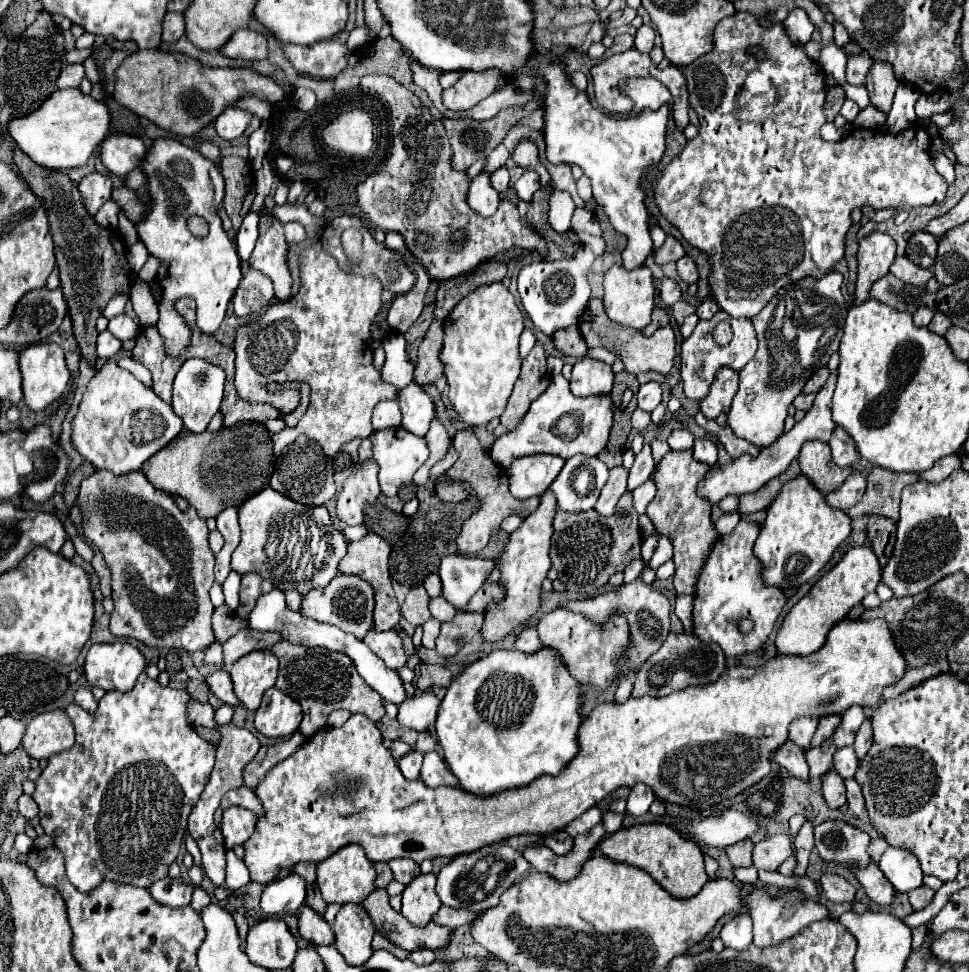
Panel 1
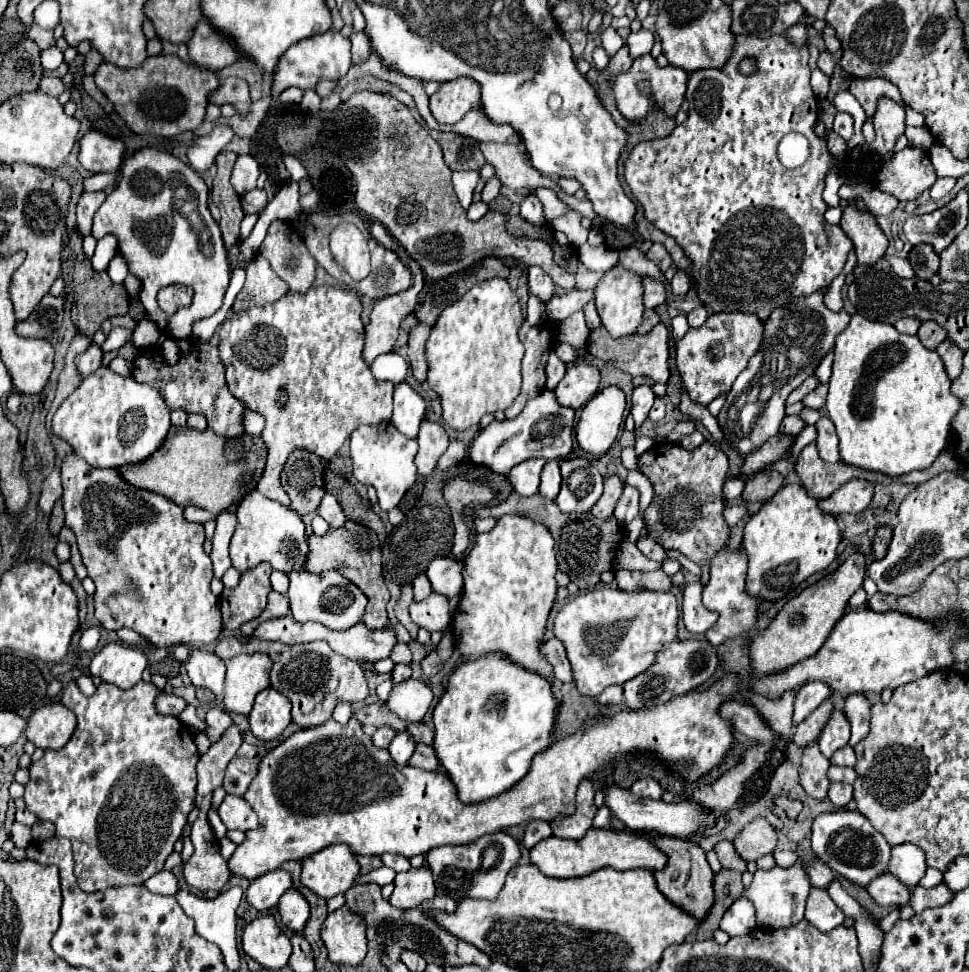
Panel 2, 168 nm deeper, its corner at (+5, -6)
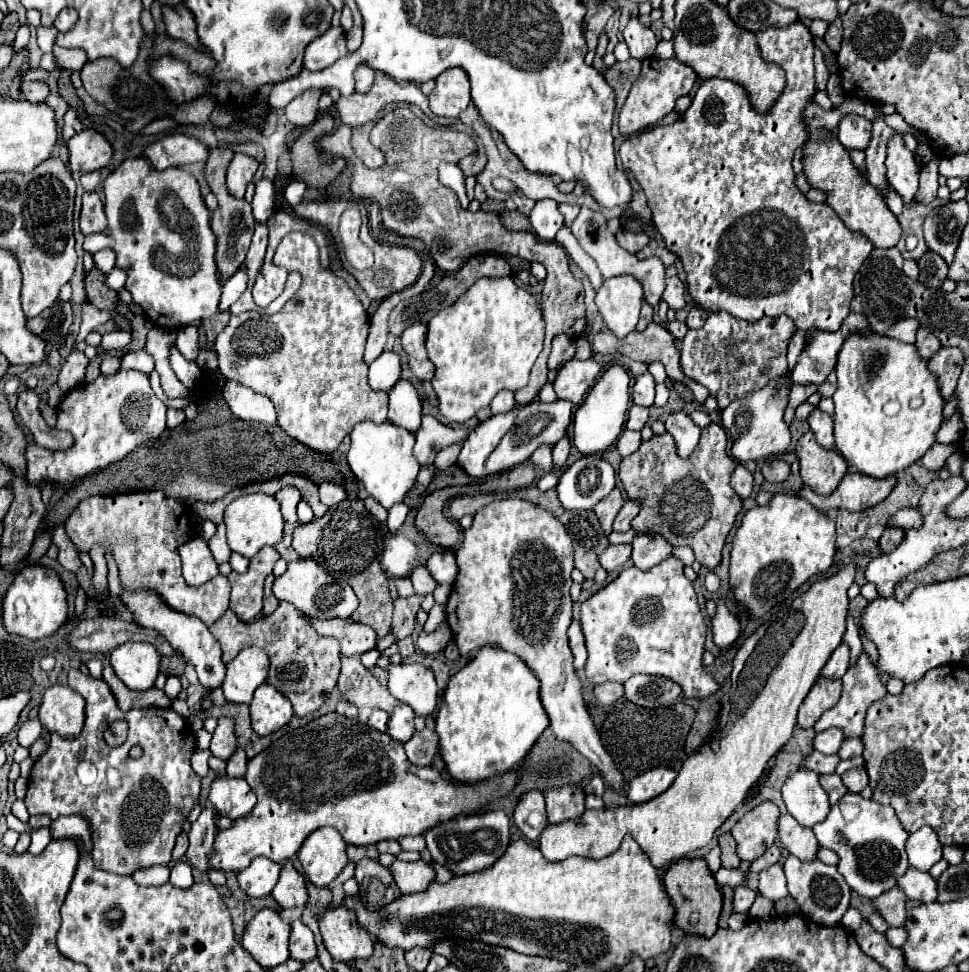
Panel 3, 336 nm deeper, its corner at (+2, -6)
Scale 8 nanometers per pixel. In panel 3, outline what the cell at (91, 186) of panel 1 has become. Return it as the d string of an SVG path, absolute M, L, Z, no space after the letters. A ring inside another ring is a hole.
M95 192L83 194L83 208L81 208L81 232L93 234L105 228L105 214L103 214L103 202Z

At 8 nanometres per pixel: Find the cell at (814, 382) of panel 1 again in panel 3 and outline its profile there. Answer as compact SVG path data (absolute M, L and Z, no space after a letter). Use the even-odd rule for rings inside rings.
M793 384L793 386L791 386L789 404L787 404L787 408L785 408L785 422L787 422L787 424L791 422L795 408L797 408L801 402L805 402L805 400L807 400L811 394L815 394L815 392L817 392L817 386L815 386L815 384Z

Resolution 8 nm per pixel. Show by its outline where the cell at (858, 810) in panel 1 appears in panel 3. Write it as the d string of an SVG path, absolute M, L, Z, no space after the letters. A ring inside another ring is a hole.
M813 750L809 756L807 756L807 760L803 760L801 762L801 766L803 768L811 768L813 772L817 772L817 774L833 774L835 772L835 768L837 768L837 764L839 764L839 756L835 754L835 756L825 756L825 754L819 754L817 750Z

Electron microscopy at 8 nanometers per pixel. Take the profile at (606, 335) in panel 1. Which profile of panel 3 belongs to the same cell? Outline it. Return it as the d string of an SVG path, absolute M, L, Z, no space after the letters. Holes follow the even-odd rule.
M651 322L643 332L637 332L637 330L635 330L635 332L627 334L625 338L615 338L615 334L611 334L609 330L599 332L599 334L593 338L593 352L595 352L595 354L603 354L603 356L619 352L619 354L625 356L627 360L635 360L635 362L643 362L643 364L661 362L661 364L665 366L667 376L671 378L671 380L679 380L679 382L683 382L685 386L689 386L693 397L700 402L700 404L703 405L705 398L709 396L709 392L705 386L699 386L695 380L691 380L691 378L683 374L683 370L681 370L681 366L679 366L679 352L677 352L677 348L673 346L673 336L667 332L665 326L661 326L661 324L657 324L657 322Z

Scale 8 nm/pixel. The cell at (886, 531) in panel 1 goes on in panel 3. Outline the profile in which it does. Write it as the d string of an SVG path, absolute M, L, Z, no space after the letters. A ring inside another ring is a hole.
M887 526L885 530L883 530L883 534L881 534L881 538L879 538L879 548L881 548L881 552L893 552L897 546L899 546L899 542L903 540L903 536L905 536L905 530L903 528L897 528L897 526Z

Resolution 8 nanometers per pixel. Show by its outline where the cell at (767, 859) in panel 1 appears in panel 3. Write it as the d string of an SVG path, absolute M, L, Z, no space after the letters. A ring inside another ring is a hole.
M763 802L747 812L731 830L737 842L741 860L757 860L777 838L779 808L773 802Z

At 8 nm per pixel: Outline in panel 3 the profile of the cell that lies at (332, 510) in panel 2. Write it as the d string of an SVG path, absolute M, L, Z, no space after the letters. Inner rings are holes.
M323 482L319 486L319 494L321 494L321 504L325 504L327 508L333 508L345 500L345 490L331 482Z

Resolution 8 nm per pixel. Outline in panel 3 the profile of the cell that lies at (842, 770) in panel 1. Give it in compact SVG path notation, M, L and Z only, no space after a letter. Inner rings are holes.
M847 738L839 750L839 756L843 758L851 758L851 756L861 756L863 752L863 744L861 738Z

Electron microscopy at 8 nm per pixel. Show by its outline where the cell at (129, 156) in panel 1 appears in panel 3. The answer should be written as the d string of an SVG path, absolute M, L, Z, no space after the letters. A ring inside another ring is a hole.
M83 130L69 140L69 166L73 172L93 172L111 164L113 148L95 130Z

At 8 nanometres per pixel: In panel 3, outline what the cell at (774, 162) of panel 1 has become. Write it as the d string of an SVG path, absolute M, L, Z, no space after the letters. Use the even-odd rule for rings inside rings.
M795 22L787 28L771 28L771 30L763 30L757 32L757 46L761 50L761 58L765 62L775 62L777 66L781 66L787 74L787 84L781 92L781 96L775 100L775 104L769 108L769 112L761 114L753 108L747 90L737 84L737 82L729 82L729 80L721 80L721 78L711 78L701 82L691 106L687 108L687 112L683 112L679 116L679 120L671 126L653 126L643 130L641 134L631 136L629 140L625 140L621 144L621 160L623 160L623 168L627 172L631 172L635 176L635 180L641 184L645 196L647 196L647 204L653 212L653 224L655 228L661 232L667 248L671 252L675 252L681 258L681 264L685 268L687 274L687 284L689 284L689 296L707 312L721 312L727 310L731 316L737 316L741 320L747 322L755 322L763 316L789 316L793 318L795 326L799 330L829 330L835 332L839 330L843 318L849 314L849 302L853 298L853 276L857 274L859 266L863 264L863 260L869 256L871 242L867 242L867 238L861 238L859 232L851 232L843 226L843 222L837 218L835 210L831 210L829 206L823 204L815 204L811 200L805 198L805 194L797 188L795 184L795 172L793 172L793 154L795 150L807 140L809 130L803 118L803 112L807 108L807 104L811 104L813 94L815 94L815 78L813 78L813 36L809 32L807 26L803 26L801 22Z

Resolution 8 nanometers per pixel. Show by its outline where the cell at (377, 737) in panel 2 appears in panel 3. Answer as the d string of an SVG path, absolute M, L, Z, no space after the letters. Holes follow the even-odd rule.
M373 710L371 718L369 718L369 724L379 730L379 732L387 732L387 720L389 720L389 714L383 712L383 710Z

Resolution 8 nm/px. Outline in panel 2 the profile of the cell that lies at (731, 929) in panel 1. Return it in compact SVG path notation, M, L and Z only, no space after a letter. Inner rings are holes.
M740 896L722 916L720 928L728 932L730 936L742 936L748 934L756 926L756 910L748 898Z

